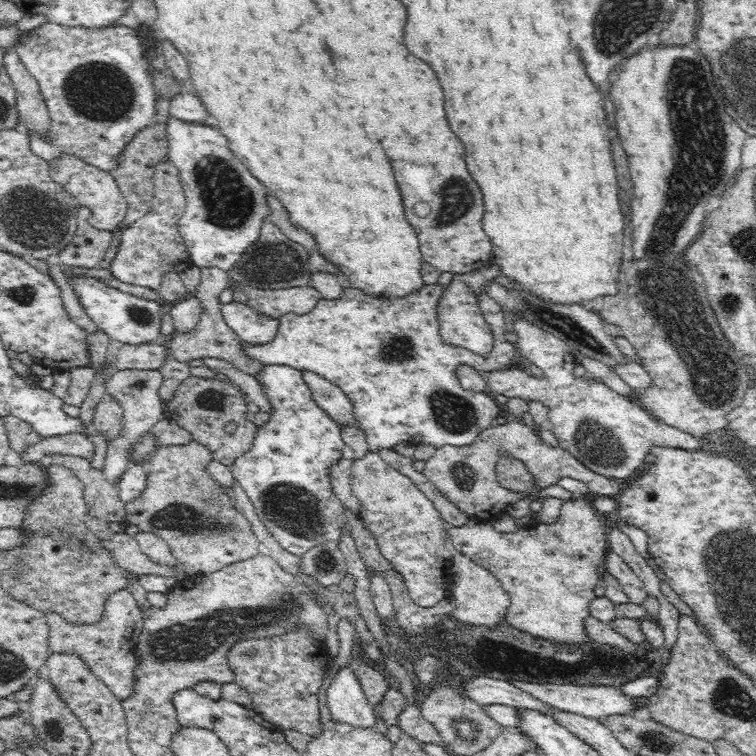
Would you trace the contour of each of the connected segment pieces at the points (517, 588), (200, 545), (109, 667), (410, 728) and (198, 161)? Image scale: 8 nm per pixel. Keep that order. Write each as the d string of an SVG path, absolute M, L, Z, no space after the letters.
M574 497L570 500L565 500L564 506L562 506L562 516L560 516L560 520L558 520L556 524L529 524L525 522L521 530L514 532L514 534L502 534L498 532L487 519L471 519L471 521L463 527L449 527L448 534L449 537L452 538L452 546L455 546L455 552L467 556L478 566L490 571L501 582L502 588L510 596L510 608L506 611L506 623L512 628L521 630L521 633L528 633L532 635L532 637L540 637L554 642L578 642L578 645L582 644L582 642L588 642L588 635L586 635L585 632L585 620L590 617L589 607L591 606L591 601L596 597L594 595L594 588L601 583L602 565L605 557L607 523L597 514L598 510L594 507L588 508L588 512L592 512L592 514L582 514L584 504L589 503L583 497Z
M194 440L189 444L170 444L158 446L158 454L150 466L150 476L147 476L147 486L144 492L125 505L127 511L126 524L134 525L139 530L154 533L164 539L173 554L173 560L190 574L200 578L202 574L212 574L225 566L248 560L261 554L262 544L252 531L252 524L236 507L235 498L228 488L219 483L208 473L210 462L214 455L208 447Z
M128 589L116 591L105 600L102 620L96 624L72 624L63 620L55 611L46 611L50 629L49 649L54 653L74 653L119 699L130 697L135 689L135 652L143 628L143 619L132 593Z
M408 703L398 718L399 727L420 743L442 745L440 733L428 722L421 713L417 703Z
M167 117L168 150L166 159L178 171L185 193L184 214L177 220L191 261L200 269L218 267L232 273L242 263L242 254L256 246L262 226L268 218L268 190L240 166L240 160L228 150L228 138L214 126Z

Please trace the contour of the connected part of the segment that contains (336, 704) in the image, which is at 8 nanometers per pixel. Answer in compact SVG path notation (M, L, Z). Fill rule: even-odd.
M350 670L340 672L328 690L328 708L334 722L376 726L373 707L367 701L358 680Z

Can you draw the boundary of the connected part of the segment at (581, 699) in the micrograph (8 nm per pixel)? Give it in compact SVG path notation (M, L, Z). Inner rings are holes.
M506 680L506 683L528 693L530 696L537 698L540 702L552 706L553 708L571 712L586 718L599 720L606 715L630 715L635 709L635 699L626 696L618 688L612 686L564 686L562 684L536 684L534 682L523 682L522 680Z

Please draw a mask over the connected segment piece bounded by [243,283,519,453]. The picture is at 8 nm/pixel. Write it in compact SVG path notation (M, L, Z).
M438 283L424 285L422 288L418 289L414 294L407 294L404 298L399 298L399 300L381 300L372 298L361 292L360 290L350 288L344 288L341 292L341 298L338 299L320 299L318 304L311 310L308 314L284 314L279 321L279 328L277 330L276 336L268 341L264 345L250 345L244 344L243 350L246 351L246 355L252 359L259 361L261 368L264 366L291 366L296 370L304 371L309 370L314 374L319 374L322 378L326 378L332 383L340 386L348 398L352 400L353 403L353 416L358 417L358 423L360 429L365 433L367 440L367 445L369 450L374 453L380 453L384 448L393 449L393 446L398 444L398 442L406 441L415 446L418 444L431 444L434 448L440 448L442 446L468 446L476 440L482 430L486 430L488 426L494 424L500 417L499 410L502 406L494 399L492 394L484 394L483 392L471 391L464 388L464 385L460 383L458 379L458 368L460 366L471 366L476 370L486 370L495 371L508 367L512 367L518 364L518 351L516 347L511 343L508 343L504 339L504 333L506 330L506 322L504 321L504 311L500 310L500 307L494 302L486 292L482 292L477 296L477 302L479 302L479 308L481 310L482 316L484 316L485 324L488 324L491 328L493 334L493 346L488 355L474 354L470 350L466 350L464 347L450 345L444 341L440 333L440 326L437 317L437 308L439 304L440 297L442 297L444 286L438 285Z

